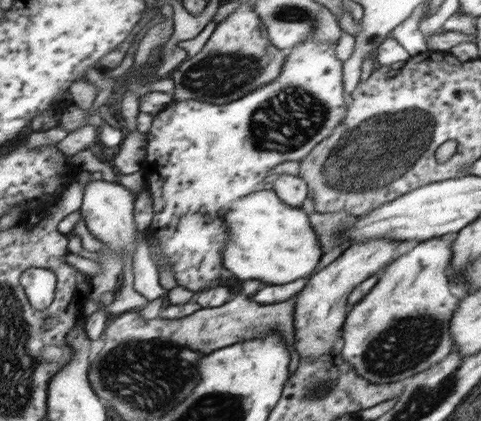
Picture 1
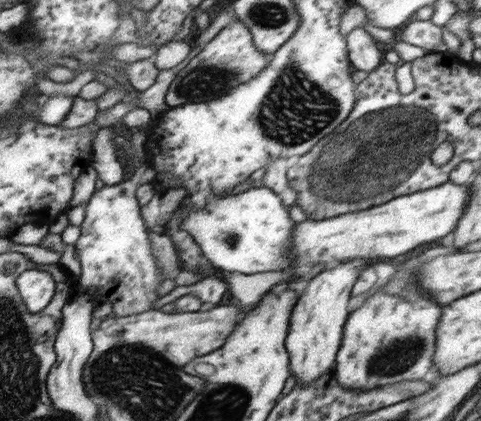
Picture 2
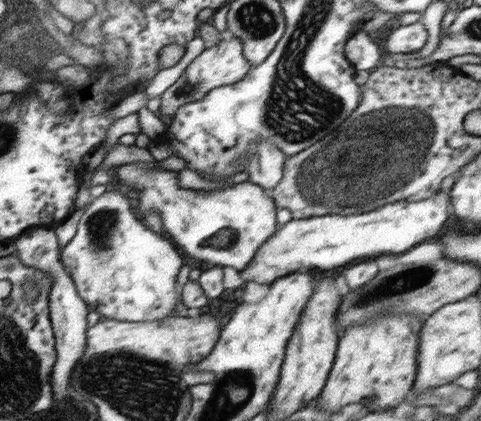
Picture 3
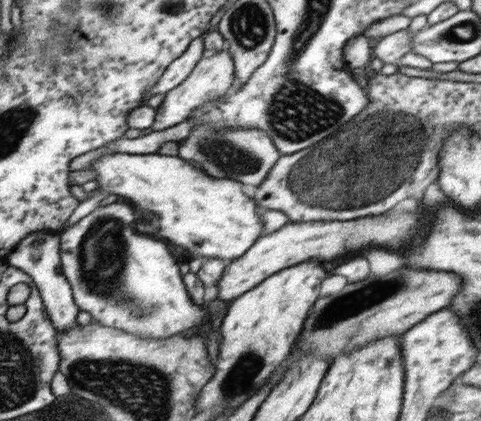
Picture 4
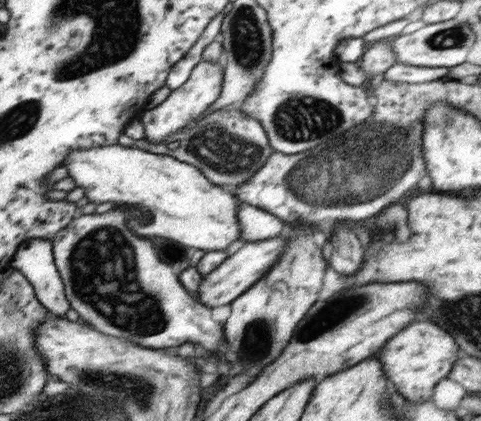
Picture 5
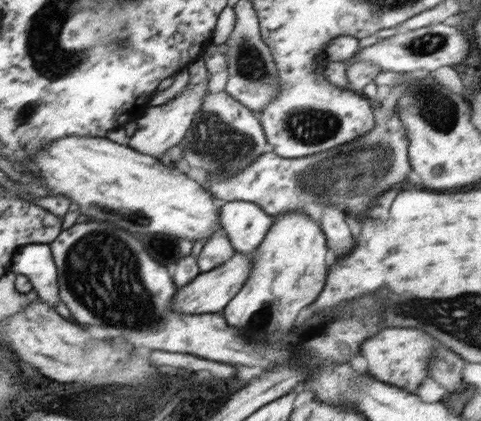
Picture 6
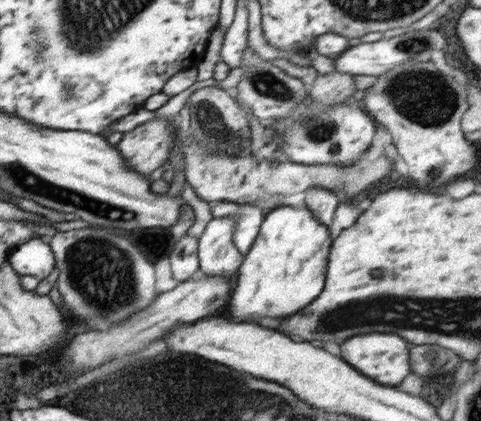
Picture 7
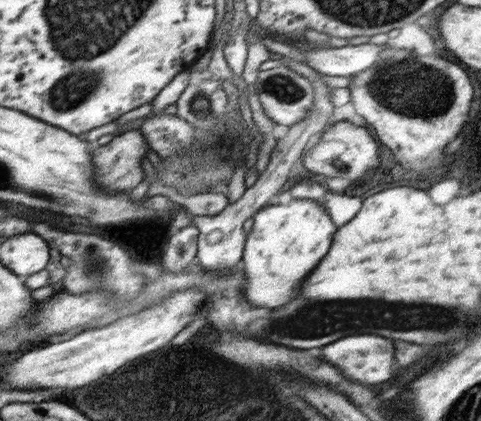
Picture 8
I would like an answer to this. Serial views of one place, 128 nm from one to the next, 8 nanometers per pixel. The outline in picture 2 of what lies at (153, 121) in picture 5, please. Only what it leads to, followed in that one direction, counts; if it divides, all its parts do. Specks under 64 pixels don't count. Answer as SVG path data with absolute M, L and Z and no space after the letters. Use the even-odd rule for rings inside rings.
M233 20L187 60L187 66L177 76L169 89L166 101L169 107L182 104L211 102L221 98L229 90L237 89L241 84L251 81L261 74L267 66L270 55L255 49L251 41L251 32L239 20Z

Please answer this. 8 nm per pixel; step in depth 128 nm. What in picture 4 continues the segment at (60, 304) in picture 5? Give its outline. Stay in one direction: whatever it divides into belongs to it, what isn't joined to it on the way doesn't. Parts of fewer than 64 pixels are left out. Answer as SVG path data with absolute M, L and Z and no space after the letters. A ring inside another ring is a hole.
M47 231L31 233L7 256L6 263L20 268L33 277L33 281L37 283L37 287L41 291L49 316L58 331L69 332L69 330L80 326L77 318L79 318L81 308L75 302L73 287L65 276L61 264L61 237L59 233Z

